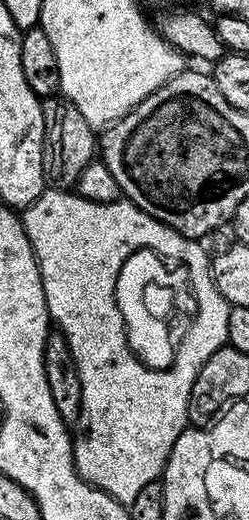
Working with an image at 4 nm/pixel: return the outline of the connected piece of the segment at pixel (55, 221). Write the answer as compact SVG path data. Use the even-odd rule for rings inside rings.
M47 187L34 204L26 206L21 218L42 273L51 322L68 339L82 384L82 414L72 437L74 466L92 487L104 491L112 499L128 503L136 499L137 493L147 483L161 478L176 439L180 439L182 432L188 428L186 412L192 383L196 383L200 367L208 363L208 355L227 344L231 304L222 298L222 292L216 287L211 254L206 254L197 240L180 235L172 227L140 211L131 201L119 199L107 205L97 205L73 192ZM134 245L154 245L154 249L162 249L162 253L174 253L174 257L190 261L190 269L194 269L194 285L198 285L198 297L202 297L202 321L190 329L190 337L186 337L186 353L178 357L174 373L166 373L161 367L145 369L134 358L132 345L122 345L122 321L118 321L118 309L114 309L114 273L118 273L122 257L126 257Z

